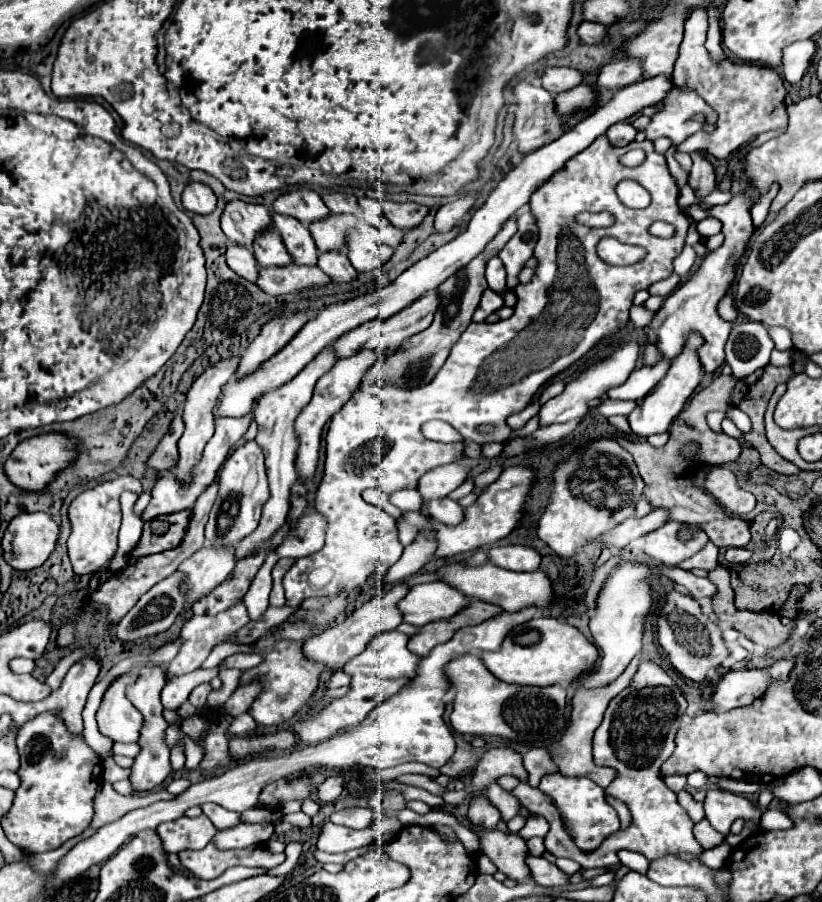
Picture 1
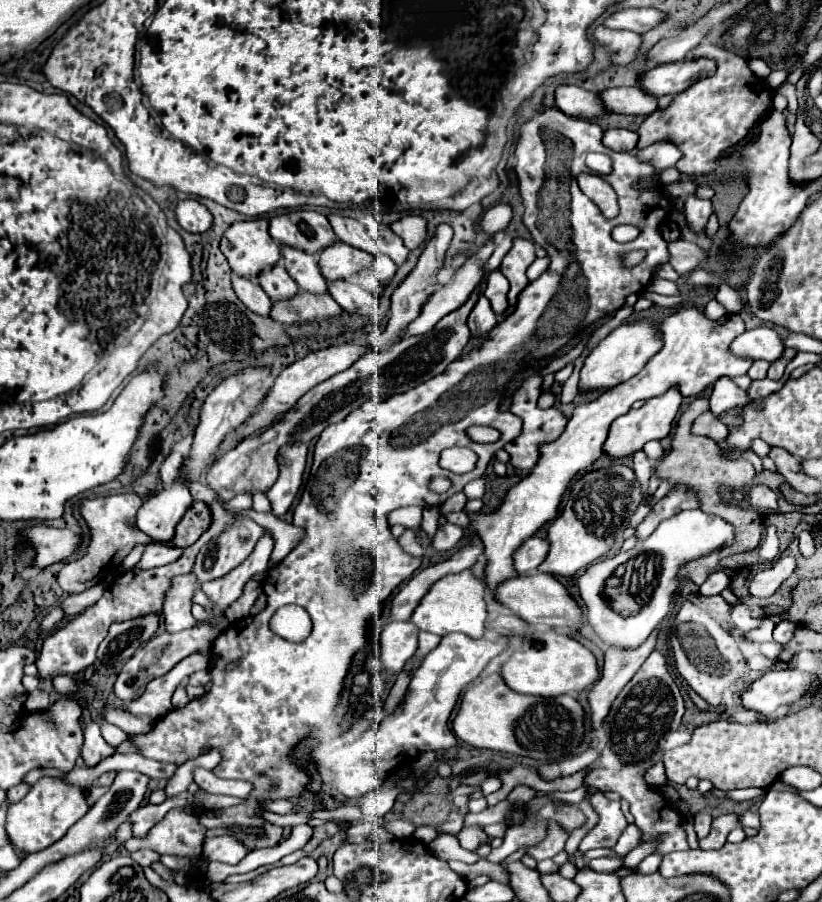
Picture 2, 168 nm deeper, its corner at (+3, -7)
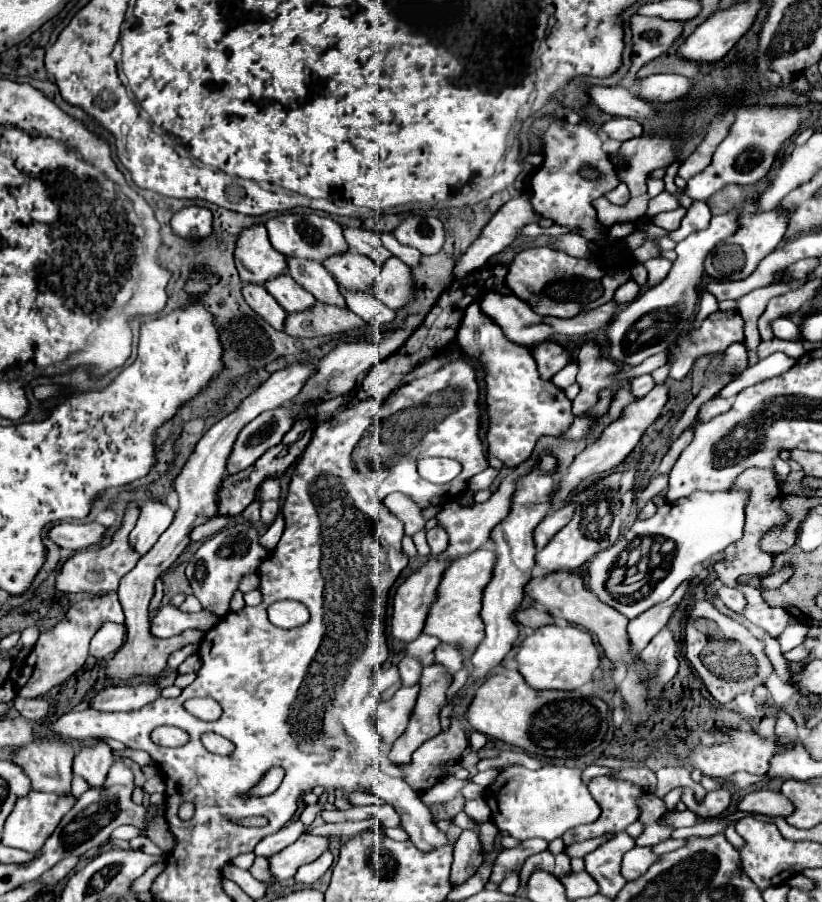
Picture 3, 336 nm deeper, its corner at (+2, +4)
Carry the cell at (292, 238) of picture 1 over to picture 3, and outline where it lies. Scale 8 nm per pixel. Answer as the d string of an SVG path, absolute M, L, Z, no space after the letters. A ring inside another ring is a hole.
M288 259L288 273L318 301L340 307L346 305L336 279L324 269L322 263L314 263L314 259Z

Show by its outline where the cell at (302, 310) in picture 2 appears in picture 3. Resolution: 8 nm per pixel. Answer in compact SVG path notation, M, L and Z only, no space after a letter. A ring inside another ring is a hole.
M318 303L310 311L298 311L298 315L288 315L284 321L284 331L292 337L316 337L348 331L354 327L362 327L364 321L354 315L348 307L334 307L326 303Z

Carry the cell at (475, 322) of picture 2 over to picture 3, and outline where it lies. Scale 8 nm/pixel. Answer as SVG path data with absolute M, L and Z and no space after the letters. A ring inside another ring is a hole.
M480 303L468 305L456 337L458 337L460 349L464 349L466 355L478 357L486 369L486 405L488 405L488 417L490 417L488 453L492 457L498 457L508 467L518 467L520 463L530 459L530 455L536 447L536 441L542 435L554 435L556 437L556 435L562 435L562 431L566 431L572 425L572 419L574 419L572 401L564 395L562 389L556 389L550 381L544 381L538 375L538 365L536 365L536 359L532 357L530 349L516 345L516 343L510 343L504 337L502 329L480 309Z

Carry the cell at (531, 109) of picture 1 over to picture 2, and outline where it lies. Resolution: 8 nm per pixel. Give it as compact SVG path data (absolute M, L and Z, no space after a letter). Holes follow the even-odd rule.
M553 108L553 110L545 110L545 112L537 114L533 120L529 120L527 124L523 124L523 128L521 128L521 138L519 138L519 144L517 144L517 150L515 150L515 158L517 158L515 172L517 172L517 178L519 178L519 190L521 190L521 198L523 198L523 206L525 206L523 224L525 224L527 230L531 232L533 242L539 244L539 246L543 246L543 248L547 250L547 256L551 258L549 270L543 272L535 282L531 282L531 284L519 294L519 302L517 302L515 312L513 312L511 316L507 316L503 322L499 322L499 324L495 326L495 330L489 332L489 338L487 338L479 348L473 348L469 354L457 358L457 362L451 362L451 364L445 368L443 374L439 374L437 378L431 378L429 382L423 382L421 386L415 386L415 388L411 388L411 390L407 390L407 392L403 392L403 394L395 394L393 398L389 398L389 400L385 400L385 402L381 402L381 404L369 400L369 402L361 404L357 410L353 410L353 414L349 414L343 422L333 424L333 426L327 426L327 428L321 432L321 436L319 436L319 440L317 440L317 444L315 444L315 448L313 448L313 466L311 466L311 476L309 476L309 480L307 480L307 484L305 484L305 488L303 488L303 494L301 494L299 504L297 504L295 510L293 510L293 524L299 526L299 528L303 528L305 536L303 536L303 540L301 540L301 542L299 542L299 544L297 544L297 546L295 546L295 548L293 548L293 550L291 550L291 552L289 552L279 564L275 564L273 568L267 570L267 576L265 576L265 580L263 580L263 584L261 584L261 586L263 586L263 592L267 594L267 608L265 608L263 612L259 612L257 616L247 616L247 618L243 618L241 622L235 622L235 624L227 626L227 628L225 628L225 630L213 640L213 646L211 646L211 666L209 666L209 676L211 676L211 688L209 688L209 692L205 692L201 698L191 700L187 706L177 708L177 710L171 710L169 714L165 714L163 718L159 718L159 720L155 722L155 726L153 726L147 734L137 734L137 736L127 734L127 740L137 748L137 754L141 754L141 756L145 756L145 758L153 758L153 760L171 762L171 764L177 764L177 766L181 766L183 762L193 760L193 758L197 758L197 756L201 756L201 754L205 754L205 752L209 752L209 750L219 750L219 752L221 752L221 762L219 762L211 772L217 774L219 778L245 780L245 782L251 782L251 784L253 784L251 794L249 794L239 806L225 808L221 816L207 816L205 812L199 812L199 814L197 814L199 822L201 822L203 826L207 826L207 834L205 834L205 838L227 834L227 830L223 828L223 824L233 824L233 820L253 820L253 824L261 824L261 828L267 832L267 838L243 836L243 838L241 838L241 844L245 844L247 850L255 850L255 848L265 848L265 846L275 846L275 844L279 844L281 834L283 834L283 828L281 828L281 826L273 826L273 824L269 824L269 822L263 820L261 814L263 814L265 810L263 810L261 802L263 802L263 800L293 800L293 798L299 798L299 796L303 794L303 790L305 790L307 784L311 782L311 776L309 776L307 770L303 770L301 766L297 766L295 760L291 758L295 746L297 746L301 740L305 740L305 738L309 736L309 732L311 732L311 726L317 724L317 720L319 720L319 718L317 718L317 710L335 710L335 708L339 706L339 698L341 698L341 690L343 690L343 680L345 680L345 676L349 674L349 668L351 668L353 656L355 656L361 648L365 648L365 646L369 644L369 628L371 628L373 618L377 618L377 616L381 614L381 604L391 596L391 592L393 592L401 582L409 580L409 578L413 576L413 572L421 566L421 558L415 558L415 556L407 554L401 546L395 546L395 538L393 538L393 534L391 534L391 530L389 530L389 524L387 524L387 514L389 514L391 510L395 510L395 508L401 508L401 506L421 506L421 508L427 508L427 506L441 506L449 496L461 492L463 486L465 486L467 482L471 482L471 480L475 480L475 478L481 478L481 476L485 474L485 468L487 468L489 460L493 458L493 454L495 454L499 448L503 448L507 442L511 442L513 438L517 438L517 434L521 432L521 420L519 420L515 414L511 414L511 412L501 412L501 410L499 410L501 392L503 392L505 384L513 378L513 374L519 372L519 370L523 370L523 368L529 368L529 366L541 362L543 356L549 356L549 354L557 352L559 348L563 348L565 344L569 344L575 336L579 336L589 324L597 322L599 318L617 312L617 310L623 306L625 296L627 296L627 294L637 294L637 292L641 292L645 286L649 286L655 268L661 266L661 264L665 264L665 262L669 260L667 242L665 242L665 240L661 238L661 234L659 234L659 224L661 224L661 220L665 220L665 218L669 216L669 212L671 212L671 200L669 200L661 190L655 190L651 184L645 184L643 190L635 190L635 188L633 188L633 182L635 182L637 178L641 178L641 176L649 176L649 174L653 172L653 168L651 168L649 164L637 160L635 154L629 154L629 152L621 152L621 154L617 154L617 152L605 148L605 146L601 144L601 136L603 136L603 130L601 130L595 122L587 122L587 120L577 120L577 118L565 116L565 114L563 114L561 110L557 110L557 108ZM559 142L567 142L567 144L571 144L571 152L573 152L573 158L571 158L571 164L569 164L571 176L577 176L579 172L587 172L587 170L589 170L589 168L585 166L585 156L587 156L589 152L601 152L601 154L607 154L607 156L613 158L613 170L611 170L611 174L605 174L605 180L615 188L615 192L617 192L617 196L619 196L619 216L615 216L613 220L607 220L607 218L601 214L601 210L599 210L599 208L597 208L587 196L583 196L583 192L579 190L575 178L573 178L571 184L569 184L569 194L571 194L571 200L569 200L569 216L559 216L559 218L557 218L557 216L539 216L539 210L541 210L541 208L539 208L539 192L541 192L543 184L547 182L547 172L545 172L547 154L549 154L549 150L557 148L555 144L559 144ZM619 224L631 224L631 226L637 226L637 228L641 230L641 234L639 234L635 240L627 242L627 244L619 244L619 242L615 242L615 240L611 238L611 230L613 230L615 226L619 226ZM631 250L645 250L647 256L643 258L641 264L633 266L633 268L625 268L625 266L621 266L621 258L623 258L623 254L627 254L627 252L631 252ZM471 426L491 426L491 428L495 428L495 430L501 432L501 438L499 438L497 442L493 442L493 444L477 444L477 442L473 442L473 440L467 436L467 428L471 428ZM451 446L467 446L467 448L471 448L471 450L479 456L475 470L465 472L465 474L453 474L453 472L443 470L443 468L439 466L439 454L441 454L441 450L451 448ZM433 474L447 476L447 478L453 482L453 488L451 488L449 492L445 492L445 494L435 494L435 492L431 492L431 490L427 488L427 482L429 482L429 478L431 478ZM285 604L299 604L299 606L303 606L303 608L309 612L311 620L313 620L313 632L311 632L311 636L309 636L307 640L299 642L299 644L295 644L295 642L287 642L287 640L279 638L279 636L273 634L271 628L269 628L269 618L275 614L275 610L277 610L279 606L285 606Z

